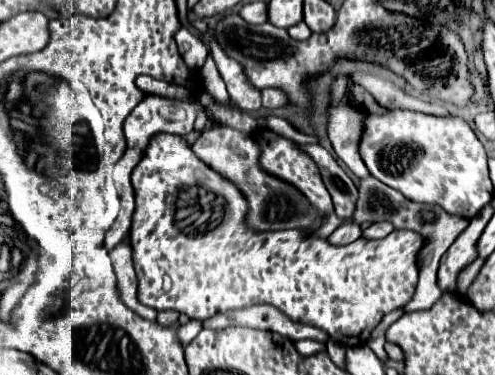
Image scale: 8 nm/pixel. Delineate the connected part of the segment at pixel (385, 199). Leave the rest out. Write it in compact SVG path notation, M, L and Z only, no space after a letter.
M371 175L361 179L359 199L357 199L357 205L355 205L353 219L357 219L359 225L363 225L365 219L371 221L371 223L373 221L389 221L389 223L395 225L395 229L415 229L419 235L425 237L425 247L419 253L419 285L417 285L417 291L415 291L413 299L403 307L403 311L413 313L413 311L429 309L441 297L441 289L437 285L439 259L449 249L449 245L467 229L469 221L463 219L463 217L451 217L449 213L443 213L443 209L439 209L437 205L413 203L413 201L405 199L401 193L397 193L395 189L385 187L381 181L377 181Z

